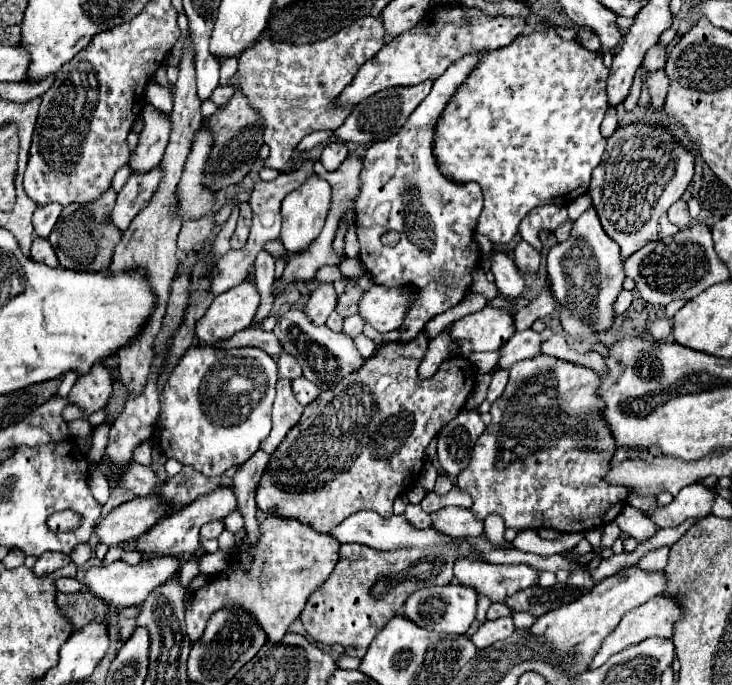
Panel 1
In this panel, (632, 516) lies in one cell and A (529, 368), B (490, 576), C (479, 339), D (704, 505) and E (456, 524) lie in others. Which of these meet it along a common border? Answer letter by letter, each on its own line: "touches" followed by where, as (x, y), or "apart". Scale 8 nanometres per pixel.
A: touches (621, 511)
B: apart
C: apart
D: touches (650, 519)
E: apart

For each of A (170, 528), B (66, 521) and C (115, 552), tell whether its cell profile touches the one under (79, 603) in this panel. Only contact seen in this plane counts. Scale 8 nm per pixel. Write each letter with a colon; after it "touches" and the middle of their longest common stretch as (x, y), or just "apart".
A: apart
B: apart
C: apart

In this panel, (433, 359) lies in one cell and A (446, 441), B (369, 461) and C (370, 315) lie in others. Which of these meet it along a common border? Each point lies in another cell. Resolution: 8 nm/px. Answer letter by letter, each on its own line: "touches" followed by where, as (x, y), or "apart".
A: apart
B: touches (438, 368)
C: apart

